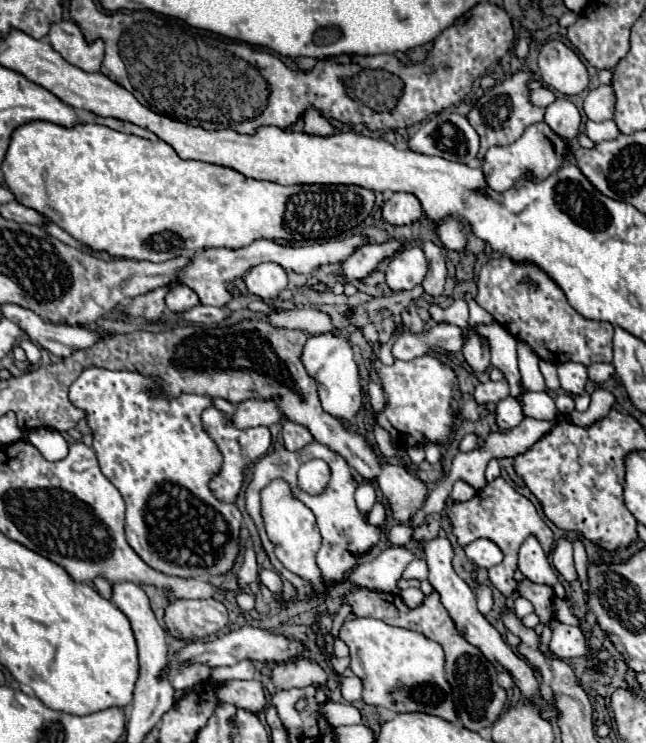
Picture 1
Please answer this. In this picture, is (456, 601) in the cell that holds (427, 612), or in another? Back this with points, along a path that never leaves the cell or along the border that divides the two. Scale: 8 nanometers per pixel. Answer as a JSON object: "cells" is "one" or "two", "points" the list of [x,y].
{"cells":"two","points":[[434,592],[440,596],[442,605],[450,614],[456,629],[462,634],[462,637],[465,637],[466,641],[469,641],[480,651]]}

